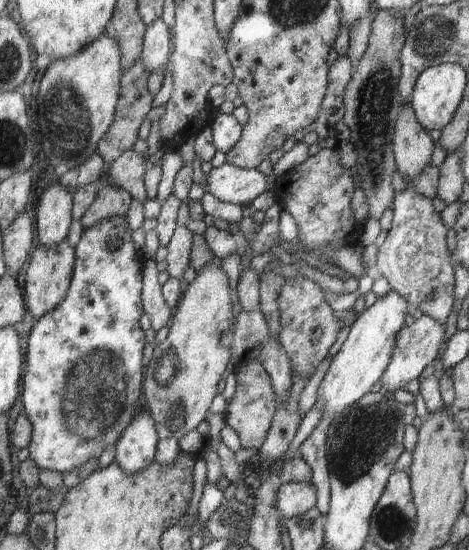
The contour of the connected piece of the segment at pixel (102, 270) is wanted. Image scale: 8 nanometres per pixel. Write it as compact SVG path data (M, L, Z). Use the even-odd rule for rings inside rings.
M113 216L106 220L99 220L94 226L84 229L81 238L75 249L75 261L73 275L62 302L57 307L50 309L45 315L38 317L38 321L31 328L28 338L28 352L26 353L26 374L22 382L22 404L25 414L31 422L33 431L30 444L28 445L29 457L36 463L39 470L56 470L60 474L73 471L83 462L99 456L109 446L115 445L121 437L122 431L128 423L143 408L142 383L144 380L144 364L142 364L142 350L147 343L144 331L140 327L140 317L143 315L141 290L143 287L143 262L144 256L139 255L135 245L131 228L128 226L125 217ZM118 236L122 242L120 246L112 246L112 238Z

